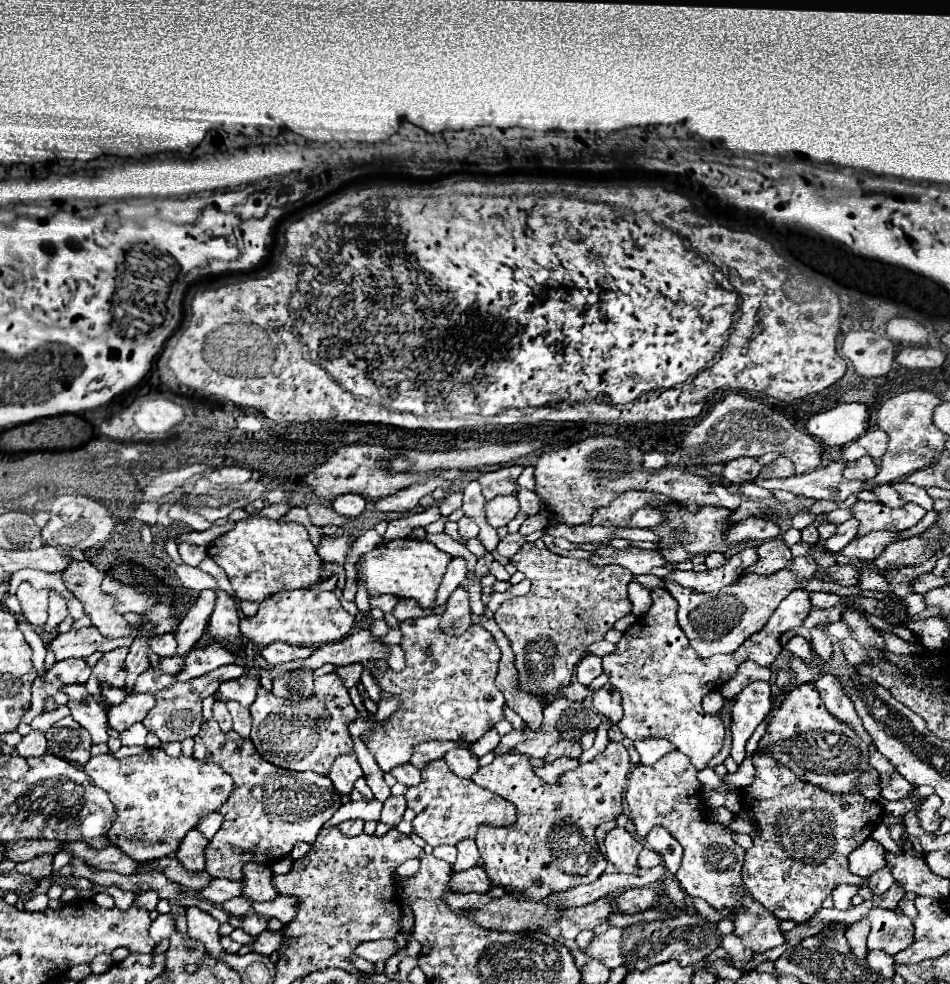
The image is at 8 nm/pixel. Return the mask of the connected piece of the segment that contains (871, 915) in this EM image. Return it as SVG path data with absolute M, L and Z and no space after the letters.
M872 908L866 916L870 920L868 950L884 950L886 954L898 954L914 940L914 924L908 916L898 916L892 910Z

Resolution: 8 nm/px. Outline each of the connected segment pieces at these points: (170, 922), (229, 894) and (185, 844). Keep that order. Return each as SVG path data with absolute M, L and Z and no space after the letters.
M162 914L152 922L152 940L160 944L162 940L168 940L170 934L176 930L176 920L172 914Z
M210 880L210 884L206 888L202 888L198 892L198 898L204 898L204 900L210 900L214 904L224 904L226 900L232 900L238 894L240 886L238 882L230 882L230 880Z
M192 830L182 840L182 846L180 846L176 858L190 872L204 872L204 868L206 868L206 846L208 846L208 840L198 830Z

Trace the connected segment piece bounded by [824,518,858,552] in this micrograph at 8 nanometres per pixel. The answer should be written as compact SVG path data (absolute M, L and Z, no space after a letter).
M856 518L846 520L844 524L838 526L836 534L826 540L824 543L826 550L828 550L828 552L838 552L838 550L842 550L844 546L850 544L850 538L854 538L854 532L856 532L856 530L858 530L858 520L856 520Z

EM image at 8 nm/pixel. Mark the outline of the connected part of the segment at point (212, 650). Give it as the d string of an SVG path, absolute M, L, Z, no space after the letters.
M210 644L206 648L198 648L186 656L186 670L178 674L178 680L190 680L196 676L202 676L206 672L212 672L224 664L242 664L230 650L222 648L220 644Z

